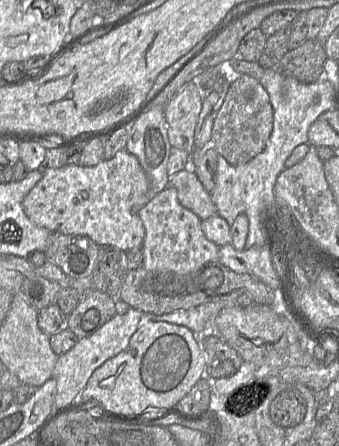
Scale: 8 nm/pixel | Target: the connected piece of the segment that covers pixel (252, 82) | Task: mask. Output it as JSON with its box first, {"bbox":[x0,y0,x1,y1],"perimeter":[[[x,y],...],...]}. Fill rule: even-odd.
{"bbox":[211,75,273,165],"perimeter":[[[240,75],[229,86],[214,120],[211,144],[230,164],[241,165],[265,149],[272,129],[273,109],[268,92],[257,79]]]}

